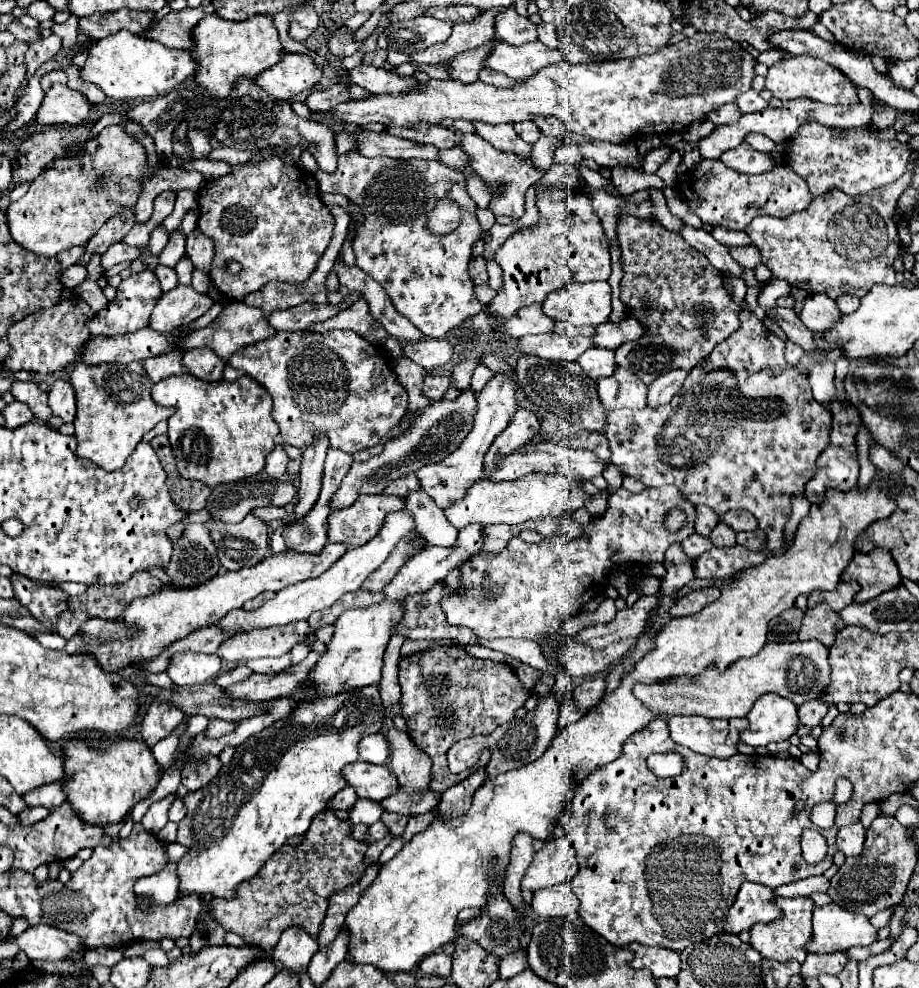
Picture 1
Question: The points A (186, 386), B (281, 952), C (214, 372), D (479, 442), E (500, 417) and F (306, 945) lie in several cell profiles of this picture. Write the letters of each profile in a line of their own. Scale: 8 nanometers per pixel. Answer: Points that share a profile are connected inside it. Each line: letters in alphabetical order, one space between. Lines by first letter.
A
B F
C
D E

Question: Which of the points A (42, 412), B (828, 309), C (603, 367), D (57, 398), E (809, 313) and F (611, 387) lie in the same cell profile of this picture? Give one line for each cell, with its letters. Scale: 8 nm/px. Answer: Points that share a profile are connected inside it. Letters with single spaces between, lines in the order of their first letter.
A
B E
C
D
F

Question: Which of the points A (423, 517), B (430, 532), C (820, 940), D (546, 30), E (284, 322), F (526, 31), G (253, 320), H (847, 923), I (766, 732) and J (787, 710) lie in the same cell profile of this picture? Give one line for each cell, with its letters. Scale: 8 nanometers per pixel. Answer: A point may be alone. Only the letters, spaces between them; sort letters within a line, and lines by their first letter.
A B
C H
D
E
F
G
I J

